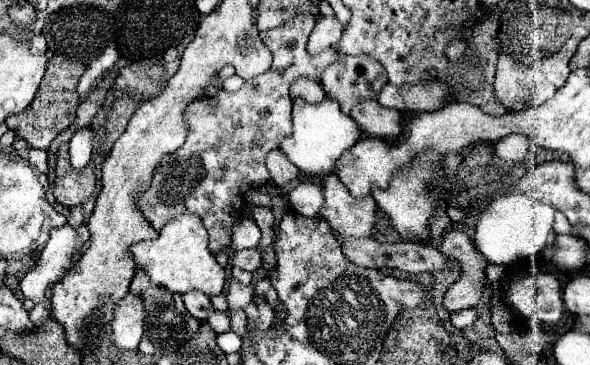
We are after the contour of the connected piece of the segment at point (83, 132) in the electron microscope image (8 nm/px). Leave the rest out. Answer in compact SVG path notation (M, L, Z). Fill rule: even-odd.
M81 127L69 141L69 155L71 155L71 167L81 171L89 161L93 153L93 139L95 131L91 127Z

